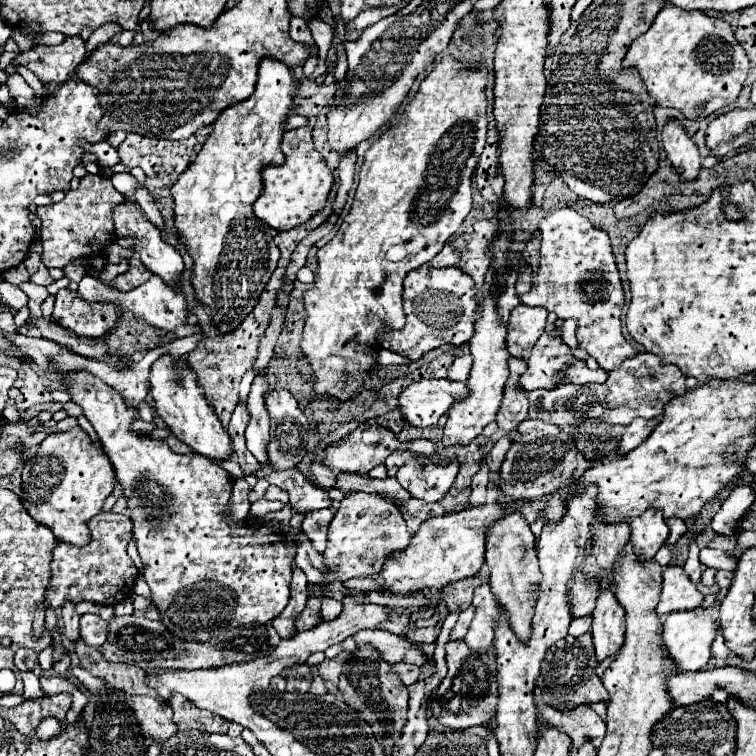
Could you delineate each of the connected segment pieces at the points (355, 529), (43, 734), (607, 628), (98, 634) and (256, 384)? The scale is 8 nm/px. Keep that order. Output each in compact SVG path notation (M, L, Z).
M361 491L347 495L329 525L329 543L323 553L323 563L329 569L325 583L335 579L345 583L353 577L377 577L385 559L389 559L393 551L405 551L405 547L409 547L409 539L411 533L405 525L405 519L401 517L399 509L385 497Z
M43 719L41 725L37 727L37 737L39 739L51 739L55 733L59 733L59 721L57 719Z
M601 591L597 597L591 633L599 663L617 655L625 641L625 609L611 591Z
M83 615L81 639L91 647L101 647L107 639L107 621L103 621L99 615Z
M257 375L251 385L249 399L247 399L251 421L245 431L245 437L247 437L247 449L253 453L253 457L271 471L273 467L269 467L269 457L265 455L265 447L269 443L269 415L267 415L265 401L263 401L265 389L269 389L267 375Z

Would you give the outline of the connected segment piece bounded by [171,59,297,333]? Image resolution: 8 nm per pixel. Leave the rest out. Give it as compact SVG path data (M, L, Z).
M263 59L259 65L259 81L253 95L237 105L227 107L219 119L213 123L213 131L203 143L203 149L195 157L195 161L181 173L179 181L173 185L173 217L179 241L185 245L187 253L193 259L193 275L191 285L195 289L195 299L209 309L211 321L215 323L219 333L235 331L245 315L253 311L261 289L269 283L277 261L279 249L273 243L273 231L263 221L257 221L253 213L253 203L263 191L261 171L269 165L281 165L283 153L279 149L283 137L283 125L287 119L287 111L293 107L293 93L297 89L297 81L293 71L277 61L277 59Z

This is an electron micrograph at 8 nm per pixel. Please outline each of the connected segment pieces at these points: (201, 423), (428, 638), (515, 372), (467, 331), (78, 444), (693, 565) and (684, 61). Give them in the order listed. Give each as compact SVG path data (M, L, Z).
M163 355L151 367L151 397L155 401L159 417L165 421L165 425L171 429L171 433L179 441L183 441L191 447L193 453L199 453L213 461L223 461L233 455L231 439L229 439L227 431L223 429L221 421L215 417L213 409L209 407L209 403L203 395L203 389L197 385L193 369L179 371L173 365L173 359L169 355Z
M441 623L435 625L435 633L427 633L427 629L421 627L421 629L409 629L409 631L405 633L405 637L407 637L409 641L413 641L413 643L435 643L439 631L441 631Z
M509 359L509 371L511 371L511 375L509 375L509 381L507 381L507 385L515 385L517 383L517 377L521 377L523 373L525 373L525 369L527 369L527 363L523 361L523 359Z
M425 263L409 271L409 275L403 281L403 309L407 315L407 325L401 331L385 331L379 339L381 347L405 355L411 361L417 361L427 351L437 349L441 345L465 345L473 335L477 311L475 293L477 289L473 279L459 267L435 269Z
M81 427L57 431L43 439L33 459L23 467L21 501L29 515L47 525L59 541L83 547L89 543L89 519L101 511L105 499L115 487L115 471L105 451L91 443Z
M692 541L689 546L689 556L684 565L685 572L689 575L690 579L698 583L700 582L702 571L700 569L701 563L699 561L699 547Z
M665 5L649 31L633 41L623 59L623 67L639 71L653 105L675 107L687 119L703 121L715 111L735 103L747 79L749 59L729 23L701 11Z

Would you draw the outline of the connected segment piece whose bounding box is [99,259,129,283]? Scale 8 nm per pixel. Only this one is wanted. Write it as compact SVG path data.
M123 259L123 261L119 261L119 263L107 263L105 269L99 273L99 281L111 283L117 275L125 273L127 269L129 269L129 259Z

